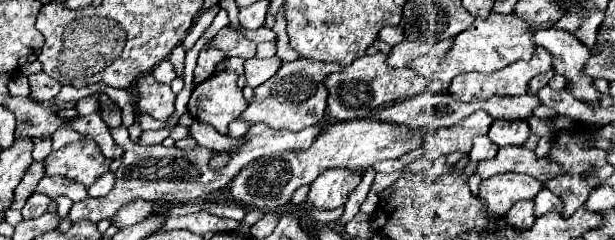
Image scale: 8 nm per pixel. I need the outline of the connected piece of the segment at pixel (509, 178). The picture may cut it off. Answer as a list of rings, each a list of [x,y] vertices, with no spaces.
[[[500,174],[482,180],[480,194],[486,210],[492,214],[506,214],[516,202],[532,200],[542,190],[542,184],[528,174]]]

